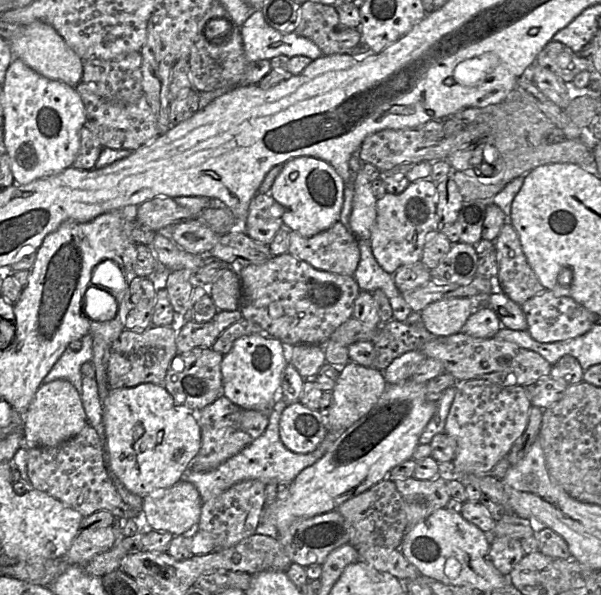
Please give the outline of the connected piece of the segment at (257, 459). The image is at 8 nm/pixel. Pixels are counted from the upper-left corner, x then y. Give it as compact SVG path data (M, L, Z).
M283 399L275 402L272 411L268 417L268 425L265 432L244 448L237 455L233 456L219 467L207 472L195 472L188 469L183 480L193 484L198 490L202 502L210 501L233 485L246 480L259 480L267 485L270 482L276 482L279 485L289 485L298 474L305 468L313 465L328 451L331 445L339 438L343 432L327 432L325 439L316 450L307 454L298 454L288 450L280 440L279 422L282 411L286 407Z

